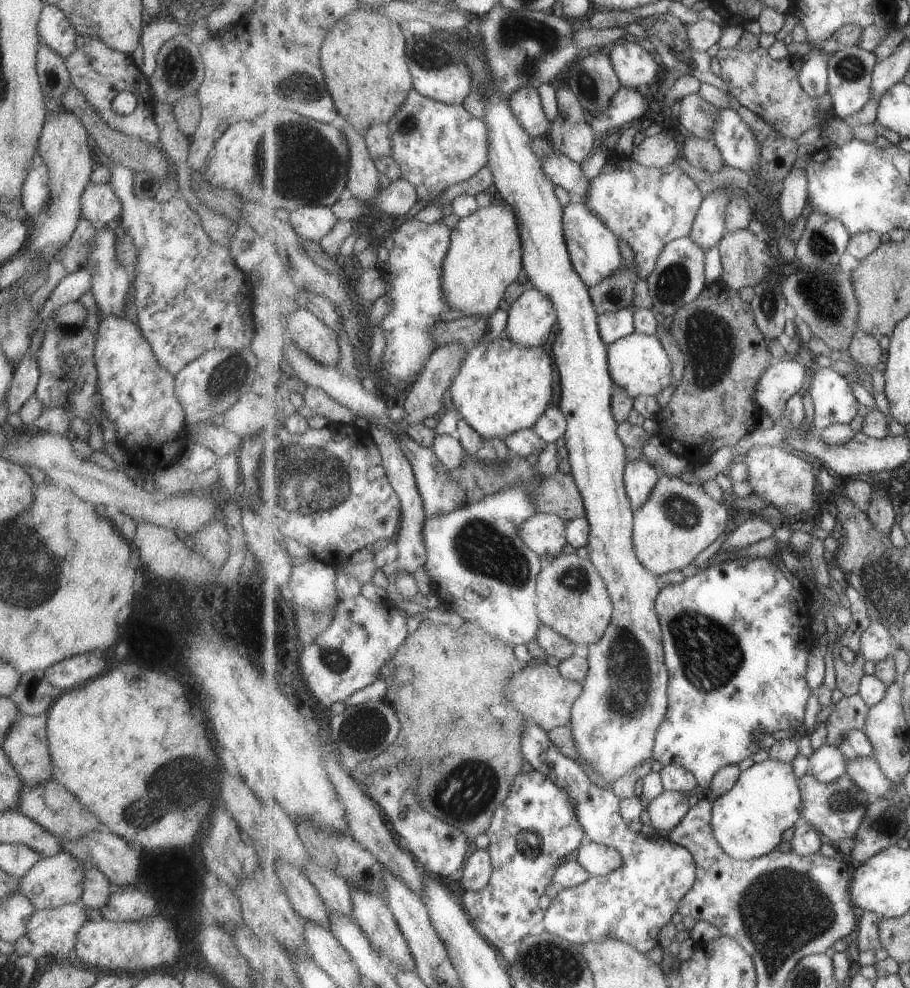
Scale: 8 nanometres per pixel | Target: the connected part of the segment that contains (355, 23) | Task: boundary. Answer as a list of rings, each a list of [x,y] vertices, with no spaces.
[[[367,8],[347,14],[331,30],[333,34],[329,32],[327,34],[329,40],[325,38],[325,44],[323,44],[323,52],[321,52],[323,66],[321,68],[325,74],[325,82],[329,82],[332,98],[337,102],[338,115],[343,116],[343,120],[353,122],[353,126],[363,134],[373,126],[373,123],[388,124],[389,120],[405,104],[413,88],[413,78],[409,72],[408,60],[405,58],[407,40],[405,40],[401,26],[375,9]]]

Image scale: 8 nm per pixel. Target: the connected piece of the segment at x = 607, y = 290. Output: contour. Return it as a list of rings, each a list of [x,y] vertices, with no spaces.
[[[633,261],[631,266],[623,262],[623,266],[615,274],[611,274],[594,288],[589,288],[599,316],[607,312],[628,309],[633,305],[635,286],[640,280],[638,262]]]

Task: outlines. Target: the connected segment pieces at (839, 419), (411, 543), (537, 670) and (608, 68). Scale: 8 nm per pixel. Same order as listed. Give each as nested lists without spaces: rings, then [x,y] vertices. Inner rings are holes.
[[[822,366],[811,380],[809,394],[814,403],[816,431],[837,424],[849,424],[859,412],[859,400],[855,398],[848,379],[830,367]]]
[[[372,426],[369,428],[369,432],[381,452],[388,478],[391,480],[397,495],[400,496],[401,507],[403,508],[402,523],[400,524],[400,532],[396,542],[400,551],[399,558],[395,563],[397,567],[396,573],[400,571],[413,574],[417,568],[425,568],[425,562],[427,562],[425,520],[428,517],[424,508],[424,501],[417,485],[413,466],[405,455],[403,448],[401,448],[401,444],[399,444],[399,438],[395,438],[395,434],[391,430],[387,430],[387,428],[375,428],[375,426]]]
[[[544,662],[536,666],[527,664],[525,670],[513,674],[507,686],[507,698],[516,710],[519,710],[527,720],[538,723],[544,730],[551,732],[557,728],[570,726],[572,709],[584,692],[584,685],[569,681],[561,675],[560,668],[549,666]]]
[[[596,50],[587,52],[566,67],[570,90],[588,112],[601,112],[623,87],[611,56]]]

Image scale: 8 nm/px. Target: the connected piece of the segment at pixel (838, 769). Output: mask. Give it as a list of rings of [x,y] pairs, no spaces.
[[[824,744],[809,757],[810,770],[820,782],[831,783],[846,775],[849,760],[833,745]]]

